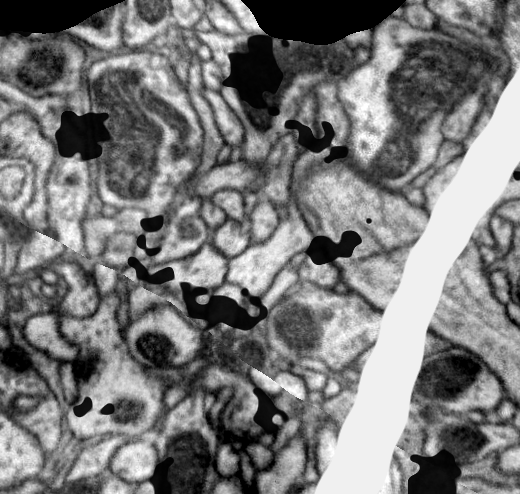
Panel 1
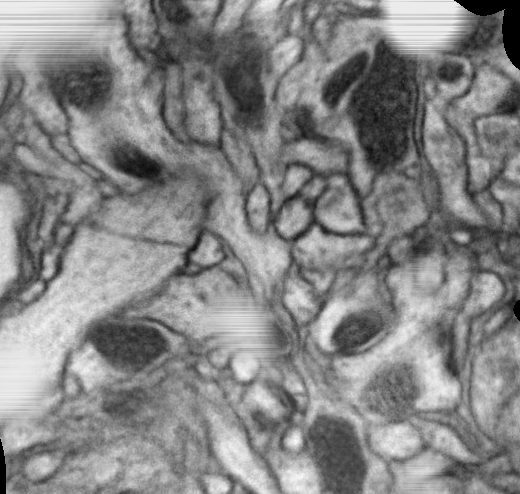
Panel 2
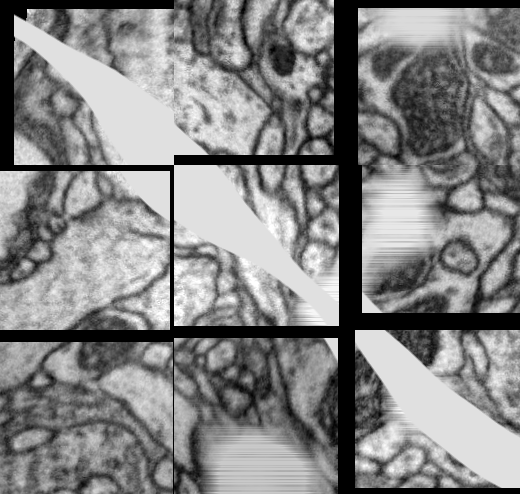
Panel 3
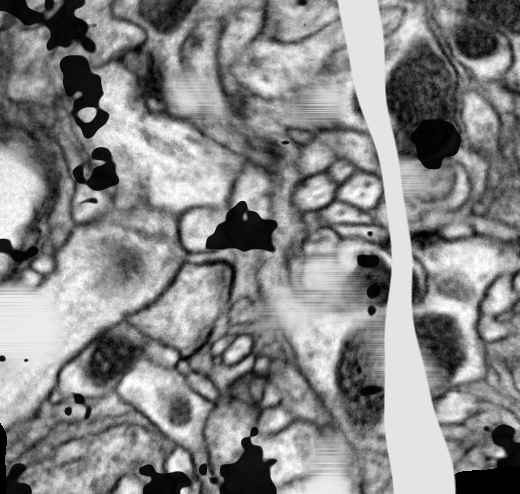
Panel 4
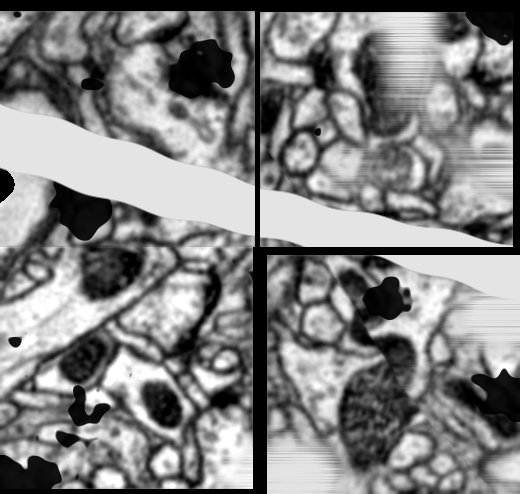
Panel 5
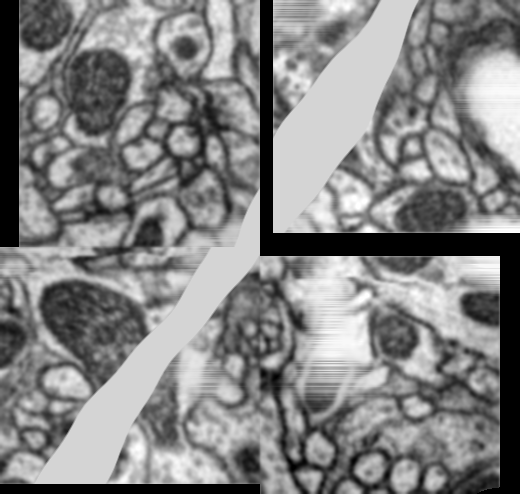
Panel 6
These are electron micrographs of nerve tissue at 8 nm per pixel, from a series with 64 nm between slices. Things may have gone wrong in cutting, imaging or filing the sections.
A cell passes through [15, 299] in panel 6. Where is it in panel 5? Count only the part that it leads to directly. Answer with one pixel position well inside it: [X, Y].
[441, 353]

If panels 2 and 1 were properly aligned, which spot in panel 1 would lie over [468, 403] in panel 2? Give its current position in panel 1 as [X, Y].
[62, 431]

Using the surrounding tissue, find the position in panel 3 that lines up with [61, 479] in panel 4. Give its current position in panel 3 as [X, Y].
[27, 463]

